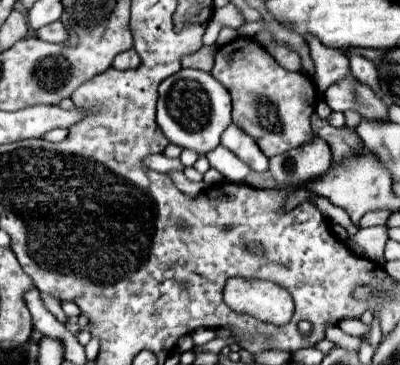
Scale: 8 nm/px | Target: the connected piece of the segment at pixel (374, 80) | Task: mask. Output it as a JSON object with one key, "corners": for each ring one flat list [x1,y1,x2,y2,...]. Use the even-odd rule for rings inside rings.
{"corners":[[350,56,350,70,352,74,362,82,362,84,368,84,370,88,378,90,378,76,376,76,376,66,362,58,362,56]]}

